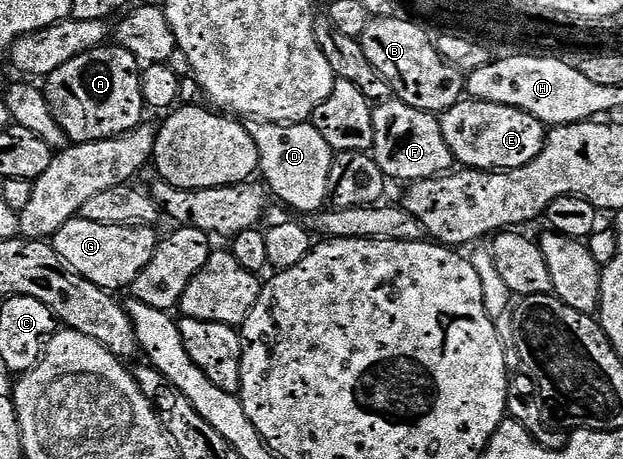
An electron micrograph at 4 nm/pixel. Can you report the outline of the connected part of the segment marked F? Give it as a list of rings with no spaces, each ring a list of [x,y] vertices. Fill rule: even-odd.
[[[398,100],[385,101],[385,108],[381,109],[383,109],[383,118],[373,109],[375,133],[373,157],[381,168],[384,179],[400,178],[403,184],[410,184],[420,182],[423,178],[446,174],[456,165],[449,144],[445,144],[443,123],[436,115],[418,110]]]

